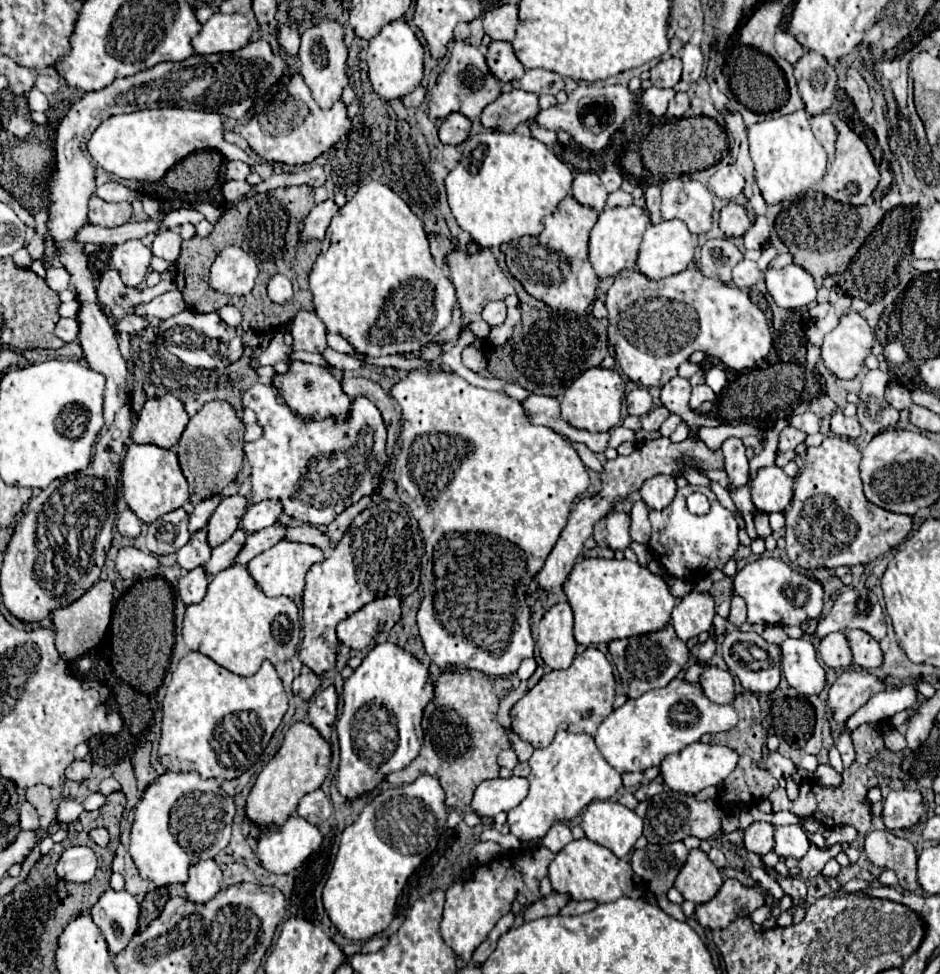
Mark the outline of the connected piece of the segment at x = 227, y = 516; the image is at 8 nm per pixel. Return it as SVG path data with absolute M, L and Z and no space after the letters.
M226 496L218 508L214 510L208 522L208 544L210 548L226 542L240 526L242 516L246 514L246 498L244 496Z

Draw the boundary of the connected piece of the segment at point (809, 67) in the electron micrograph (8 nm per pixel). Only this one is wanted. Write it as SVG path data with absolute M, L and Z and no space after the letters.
M806 52L794 66L794 78L808 116L822 114L830 108L834 100L836 72L824 58L820 58L820 54Z

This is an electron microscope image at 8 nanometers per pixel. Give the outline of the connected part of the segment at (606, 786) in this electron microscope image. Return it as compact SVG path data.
M568 730L558 732L550 746L534 750L530 768L530 792L516 808L508 812L510 832L522 842L544 838L552 824L576 818L590 802L608 800L622 786L620 774L604 762L602 754L596 750L594 738Z

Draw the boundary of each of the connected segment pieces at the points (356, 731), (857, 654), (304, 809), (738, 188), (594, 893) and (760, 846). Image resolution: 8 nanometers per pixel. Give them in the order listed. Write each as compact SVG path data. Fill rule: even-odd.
M384 642L374 646L364 662L344 684L344 708L336 722L340 738L340 768L338 792L354 800L372 792L382 780L406 768L420 752L422 746L422 712L434 698L434 686L428 678L428 668L422 666L412 654Z
M846 630L846 636L850 640L854 662L860 668L872 670L872 668L882 666L880 644L874 638L870 638L868 632L864 632L864 630Z
M318 788L318 790L306 794L306 796L300 800L300 804L298 804L298 814L304 816L304 818L308 818L308 822L312 822L312 824L318 826L318 824L322 824L324 820L330 818L330 814L332 814L332 802L330 802L330 798Z
M726 164L710 178L708 186L718 198L734 200L744 188L744 176L732 164Z
M588 838L572 840L564 850L560 850L550 864L548 878L556 892L560 892L560 894L568 892L572 896L572 900L596 900L600 904L614 902L620 896L640 898L642 888L646 890L644 882L634 876L630 862L616 858L608 848L596 844Z
M754 822L746 832L744 832L744 846L748 852L756 856L764 856L774 848L774 826L768 822Z

